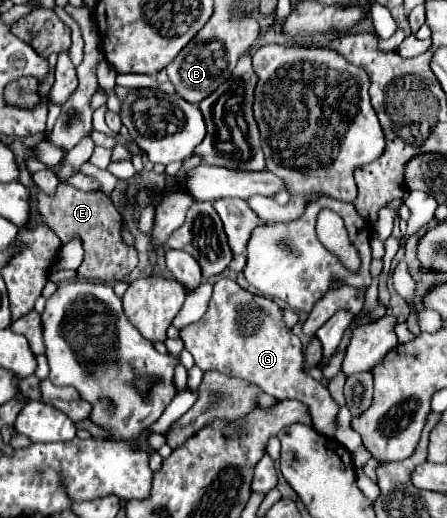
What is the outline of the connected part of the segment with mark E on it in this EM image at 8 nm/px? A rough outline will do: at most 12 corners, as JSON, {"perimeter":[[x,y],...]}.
{"perimeter":[[39,192],[45,224],[83,238],[79,278],[117,282],[137,266],[103,192]]}

